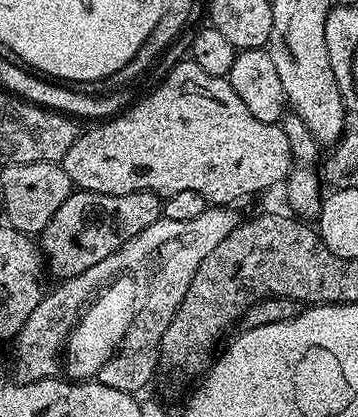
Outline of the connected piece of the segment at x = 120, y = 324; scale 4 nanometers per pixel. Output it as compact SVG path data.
M121 280L115 284L96 305L82 313L73 328L72 334L63 353L64 375L75 382L87 382L94 379L99 370L113 357L129 330L133 319L133 302L135 302L135 286L131 280Z

